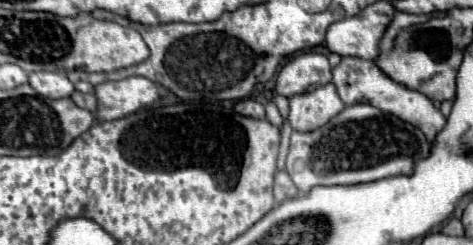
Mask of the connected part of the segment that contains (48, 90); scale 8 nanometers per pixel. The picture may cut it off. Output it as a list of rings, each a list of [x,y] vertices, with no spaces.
[[[32,72],[28,84],[44,98],[66,98],[74,92],[74,84],[62,72]]]

